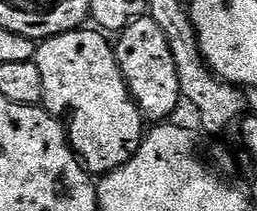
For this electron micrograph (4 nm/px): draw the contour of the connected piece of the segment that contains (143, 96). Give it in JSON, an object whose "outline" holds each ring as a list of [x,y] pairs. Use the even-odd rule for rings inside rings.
{"outline":[[[149,17],[134,19],[117,36],[114,55],[118,59],[118,67],[130,90],[130,96],[150,121],[166,121],[177,109],[182,99],[180,81],[176,77],[176,61],[172,61],[172,49],[168,49],[168,40],[156,21]]]}

